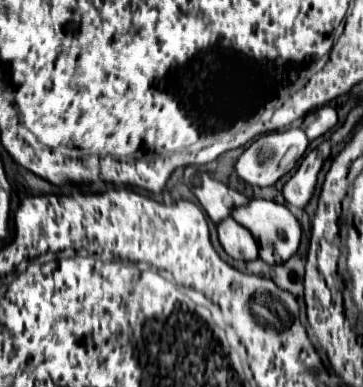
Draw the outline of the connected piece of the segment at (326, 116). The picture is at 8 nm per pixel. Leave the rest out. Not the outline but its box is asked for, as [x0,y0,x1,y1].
[300,106,338,140]

